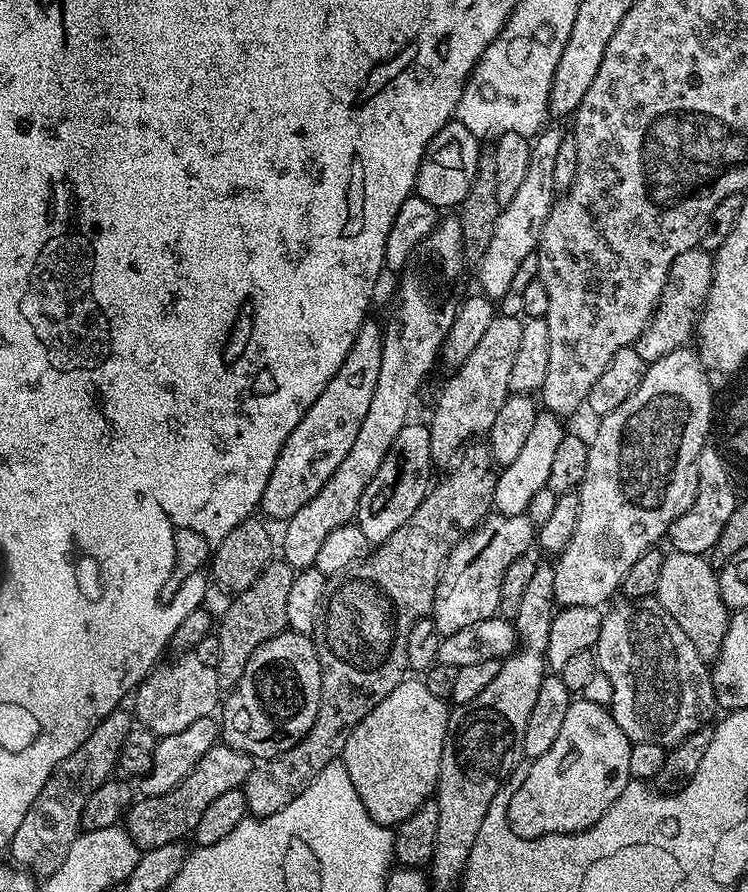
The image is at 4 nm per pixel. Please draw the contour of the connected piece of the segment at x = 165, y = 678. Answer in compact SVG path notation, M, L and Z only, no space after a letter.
M195 654L177 656L180 656L177 660L172 660L169 664L164 662L153 668L134 692L134 716L139 727L147 728L158 738L178 734L178 730L186 730L190 722L212 716L215 708L217 711L222 704L222 689L216 670L210 666L202 666Z

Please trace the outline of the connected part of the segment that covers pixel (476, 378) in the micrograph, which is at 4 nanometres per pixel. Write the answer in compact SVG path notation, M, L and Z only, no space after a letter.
M497 314L478 346L474 346L470 358L466 358L462 367L449 375L452 377L441 390L440 401L430 419L430 450L437 465L447 465L465 445L483 437L490 426L494 426L494 417L498 410L502 410L502 402L506 402L510 394L510 370L514 367L514 358L518 355L521 342L521 317Z

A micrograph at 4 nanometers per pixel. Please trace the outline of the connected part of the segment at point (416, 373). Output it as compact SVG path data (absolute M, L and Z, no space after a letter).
M441 219L434 231L412 251L412 257L399 273L400 317L396 320L396 328L387 329L382 366L378 370L378 386L374 386L374 399L370 401L362 430L358 430L358 438L354 438L350 454L346 454L342 466L338 466L338 470L330 476L330 482L326 482L326 486L283 525L282 559L293 570L313 567L318 550L322 550L322 542L326 542L338 526L355 521L362 492L370 486L374 474L378 474L378 466L382 466L382 458L386 458L390 446L394 446L394 438L398 438L402 426L409 423L408 411L428 371L438 364L446 334L458 315L455 307L443 308L443 304L455 294L464 276L464 264L466 257L459 219Z

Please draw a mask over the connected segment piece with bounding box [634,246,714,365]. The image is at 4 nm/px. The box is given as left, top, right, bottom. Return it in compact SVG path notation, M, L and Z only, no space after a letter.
M699 246L674 258L656 310L634 345L638 358L642 358L645 365L653 364L658 358L666 358L666 354L674 354L674 350L685 347L689 343L688 339L693 339L700 313L712 289L713 259L713 253Z

